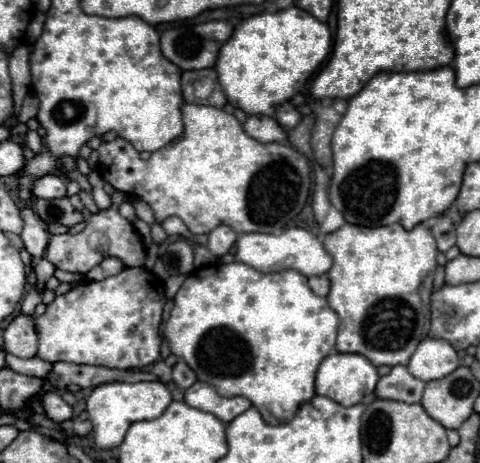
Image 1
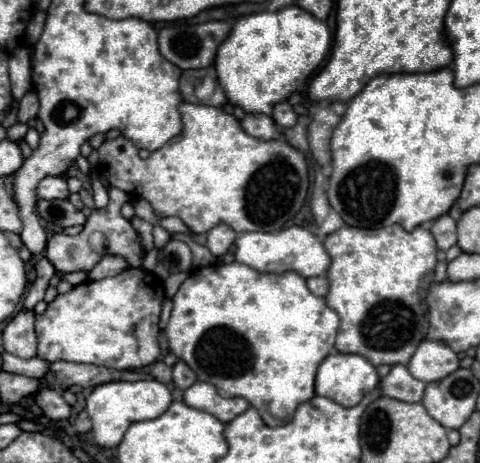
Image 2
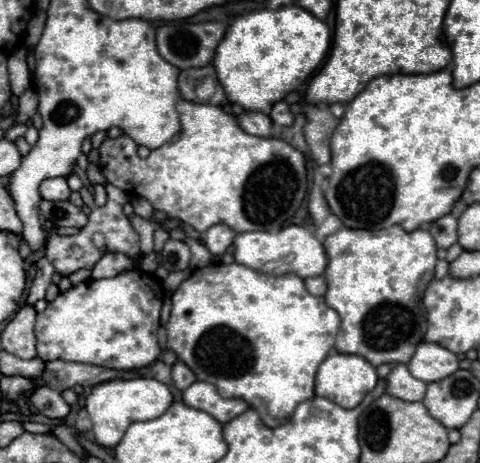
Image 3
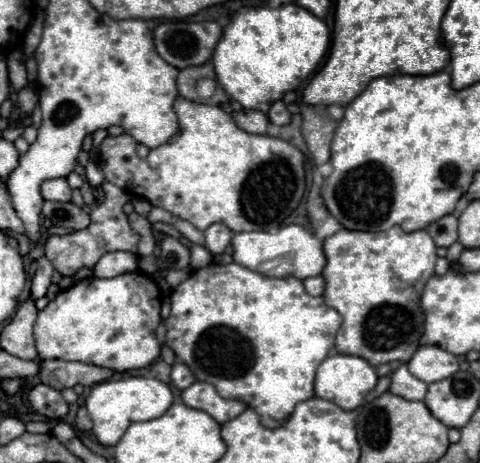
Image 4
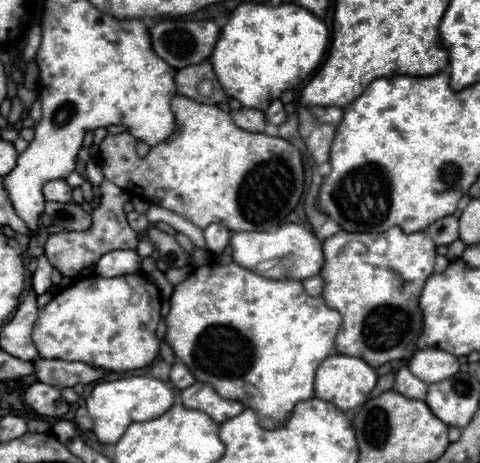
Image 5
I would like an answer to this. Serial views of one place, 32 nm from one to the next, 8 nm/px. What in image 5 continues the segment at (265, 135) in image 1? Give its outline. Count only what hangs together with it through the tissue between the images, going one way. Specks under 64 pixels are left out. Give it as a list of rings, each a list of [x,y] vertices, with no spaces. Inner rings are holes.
[[[240,108],[240,110],[232,110],[230,112],[234,122],[248,130],[248,132],[264,132],[264,126],[266,126],[266,118],[260,110],[254,110],[254,108]]]

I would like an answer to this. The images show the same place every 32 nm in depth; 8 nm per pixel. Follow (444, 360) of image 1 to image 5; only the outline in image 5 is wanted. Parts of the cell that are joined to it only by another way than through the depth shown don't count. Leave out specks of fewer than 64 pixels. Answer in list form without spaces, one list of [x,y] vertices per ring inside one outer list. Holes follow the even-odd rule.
[[[426,348],[426,350],[418,350],[412,356],[408,370],[422,382],[434,384],[434,382],[442,382],[442,380],[454,376],[460,370],[460,362],[456,356],[452,356],[444,350]]]

